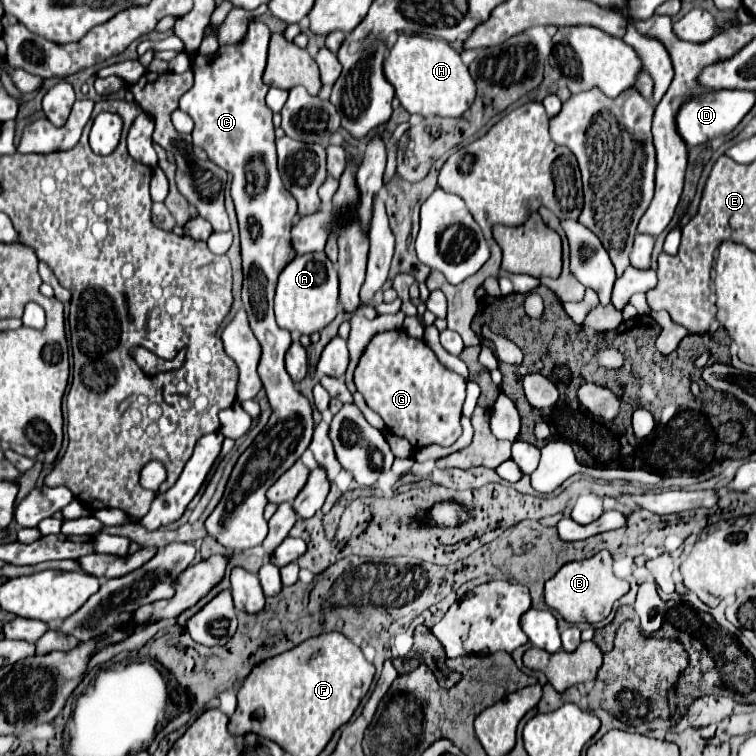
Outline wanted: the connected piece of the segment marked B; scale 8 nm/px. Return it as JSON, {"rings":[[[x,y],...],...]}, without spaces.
{"rings":[[[599,551],[597,555],[589,557],[589,559],[583,559],[583,561],[573,561],[573,563],[565,563],[547,583],[545,583],[545,603],[551,607],[551,609],[557,609],[559,615],[569,621],[569,623],[597,623],[597,621],[603,621],[609,613],[611,613],[611,607],[613,603],[625,595],[629,591],[629,583],[615,577],[613,569],[613,559],[609,555],[609,551]]]}

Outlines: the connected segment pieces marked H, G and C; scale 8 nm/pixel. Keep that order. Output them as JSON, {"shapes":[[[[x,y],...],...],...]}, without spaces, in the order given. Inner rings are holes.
{"shapes":[[[[399,35],[383,61],[383,75],[393,85],[395,97],[409,113],[461,117],[475,99],[475,81],[461,55],[443,39]]],[[[403,329],[373,335],[353,375],[365,403],[381,415],[387,429],[405,437],[413,449],[427,445],[453,445],[461,435],[461,405],[467,379],[439,363],[435,353],[421,339],[409,337]]],[[[253,19],[247,25],[247,33],[243,37],[243,41],[235,43],[235,45],[221,45],[215,53],[215,57],[209,59],[209,55],[197,53],[197,57],[193,59],[193,77],[195,83],[193,87],[181,97],[179,109],[185,111],[193,121],[195,121],[195,129],[193,129],[193,145],[201,147],[207,151],[209,159],[223,167],[227,173],[233,175],[233,183],[231,183],[231,197],[235,201],[235,209],[237,209],[237,219],[239,219],[239,235],[241,235],[241,261],[243,261],[243,287],[241,287],[241,299],[243,299],[243,307],[247,311],[249,317],[249,325],[253,329],[253,335],[257,337],[263,353],[261,353],[261,361],[259,361],[259,379],[263,383],[263,389],[267,393],[269,405],[271,405],[271,417],[269,423],[265,425],[265,429],[255,437],[255,441],[239,455],[229,481],[225,485],[225,493],[221,497],[221,501],[217,503],[215,511],[205,519],[205,529],[209,537],[215,537],[223,547],[227,547],[229,551],[245,551],[251,547],[257,547],[263,543],[263,539],[267,537],[267,521],[263,519],[263,509],[267,505],[267,489],[277,481],[279,475],[283,475],[293,463],[295,459],[301,457],[301,453],[309,447],[311,443],[311,435],[313,435],[313,419],[311,419],[311,403],[295,389],[295,383],[291,381],[291,377],[285,371],[285,363],[283,363],[283,355],[291,345],[291,335],[287,331],[283,331],[277,323],[275,323],[275,313],[273,313],[273,295],[275,295],[275,287],[277,287],[277,277],[283,271],[283,267],[293,261],[295,257],[295,249],[291,245],[291,225],[293,225],[293,217],[297,215],[297,203],[293,199],[293,195],[283,187],[283,181],[279,177],[277,171],[277,155],[275,155],[275,129],[271,123],[271,109],[265,105],[265,95],[267,95],[267,85],[263,83],[263,69],[265,69],[265,61],[267,61],[267,45],[269,45],[269,37],[271,31],[269,27],[259,21]]]]}

